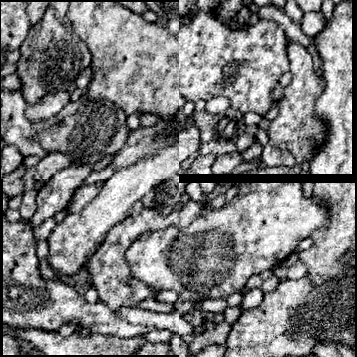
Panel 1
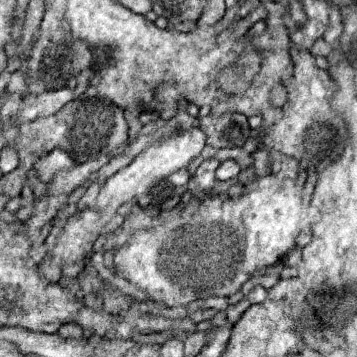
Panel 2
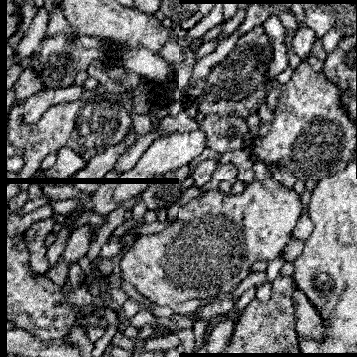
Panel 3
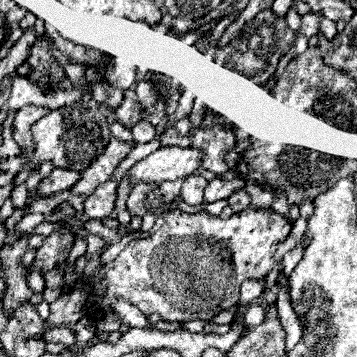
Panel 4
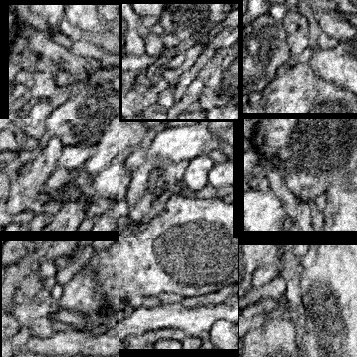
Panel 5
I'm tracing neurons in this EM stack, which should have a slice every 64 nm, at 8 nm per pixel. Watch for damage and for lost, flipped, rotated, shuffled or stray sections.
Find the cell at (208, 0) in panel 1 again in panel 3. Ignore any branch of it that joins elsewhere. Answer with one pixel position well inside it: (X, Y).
(215, 18)

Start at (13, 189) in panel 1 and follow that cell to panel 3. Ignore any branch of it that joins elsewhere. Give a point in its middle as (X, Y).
(93, 123)

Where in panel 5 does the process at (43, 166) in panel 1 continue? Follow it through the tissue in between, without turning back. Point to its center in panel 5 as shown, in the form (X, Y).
(73, 157)

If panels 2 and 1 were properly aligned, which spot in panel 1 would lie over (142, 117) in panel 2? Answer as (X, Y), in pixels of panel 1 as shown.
(143, 118)

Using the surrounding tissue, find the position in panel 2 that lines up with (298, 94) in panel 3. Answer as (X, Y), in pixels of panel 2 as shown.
(300, 90)

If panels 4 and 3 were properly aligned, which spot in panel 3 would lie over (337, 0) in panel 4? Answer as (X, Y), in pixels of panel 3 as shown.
(325, 22)

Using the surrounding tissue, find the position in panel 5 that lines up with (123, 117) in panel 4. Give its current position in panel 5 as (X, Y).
(134, 101)

